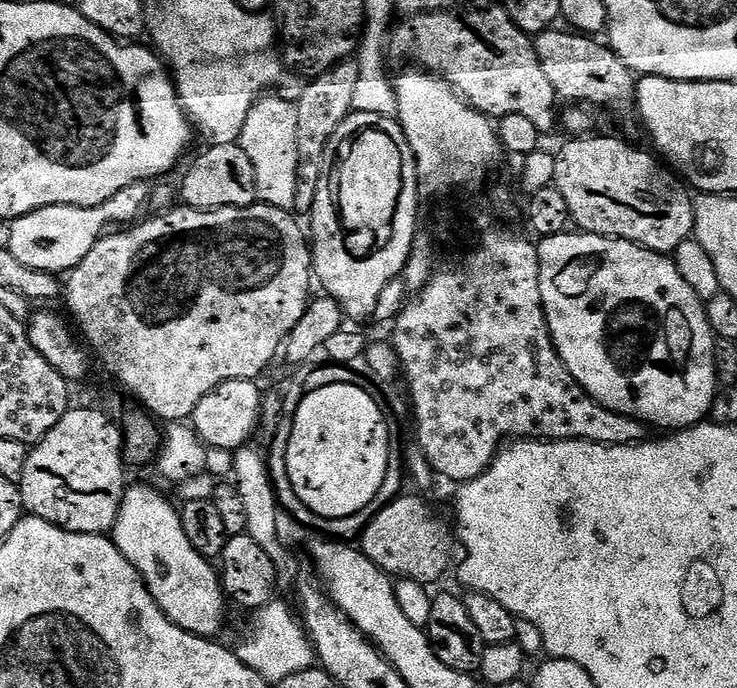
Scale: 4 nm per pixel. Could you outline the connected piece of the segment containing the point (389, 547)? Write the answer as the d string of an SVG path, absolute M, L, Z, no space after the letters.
M401 494L364 528L362 551L374 566L391 577L432 586L435 580L442 579L451 570L456 548L458 552L458 536L453 525L449 524L442 517L435 516L422 497Z

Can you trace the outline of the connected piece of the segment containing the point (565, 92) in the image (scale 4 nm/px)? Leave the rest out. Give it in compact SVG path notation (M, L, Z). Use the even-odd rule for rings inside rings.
M549 30L547 32L539 33L535 37L534 43L536 46L536 53L538 54L538 62L542 62L542 70L546 73L546 79L549 80L550 86L554 86L554 90L556 91L557 97L561 101L564 100L572 100L568 102L575 102L577 105L580 106L589 106L588 104L593 104L596 108L624 108L633 103L636 98L636 85L638 83L638 76L637 73L631 72L627 66L624 65L623 62L620 61L618 58L618 54L613 50L611 46L607 43L601 42L599 44L599 39L593 38L591 35L588 34L581 34L575 30L563 30L564 32L556 32L557 30Z

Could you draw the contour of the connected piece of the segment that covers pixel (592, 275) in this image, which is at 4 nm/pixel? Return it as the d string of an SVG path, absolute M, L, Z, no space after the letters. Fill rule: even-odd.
M569 230L554 238L543 238L539 241L538 247L542 306L548 319L548 329L566 370L570 370L570 374L580 383L582 390L586 390L590 398L606 406L606 410L632 416L653 429L679 430L692 428L701 423L709 415L718 393L718 381L714 370L714 350L717 339L710 330L710 322L704 313L704 304L700 296L694 294L694 290L690 290L689 284L683 280L682 274L678 274L675 259L669 258L665 253L638 246L629 240L615 240L612 236L599 236L593 232L579 230Z

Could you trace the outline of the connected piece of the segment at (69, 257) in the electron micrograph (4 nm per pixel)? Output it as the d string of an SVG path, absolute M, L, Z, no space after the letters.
M141 182L131 184L126 190L120 190L114 198L110 198L102 206L83 208L69 204L55 204L39 208L11 221L13 229L8 250L14 258L18 258L22 266L36 271L67 274L80 265L82 258L86 258L86 254L90 254L90 250L100 241L101 236L109 231L108 224L124 226L129 222L139 221L142 216L140 211L146 206L149 207L149 204L149 185Z

